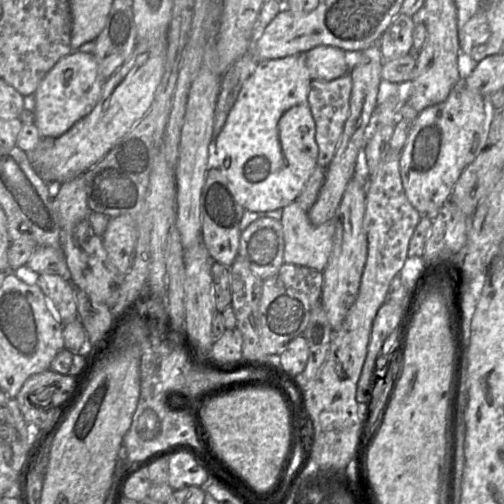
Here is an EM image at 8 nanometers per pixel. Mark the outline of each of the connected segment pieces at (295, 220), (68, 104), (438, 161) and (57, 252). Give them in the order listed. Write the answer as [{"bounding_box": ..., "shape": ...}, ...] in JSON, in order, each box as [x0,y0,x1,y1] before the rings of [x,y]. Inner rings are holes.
[{"bounding_box":[281,201,335,271],"shape":[[[297,201],[283,208],[281,223],[284,233],[284,262],[319,271],[327,266],[333,249],[335,218],[314,225]]]},{"bounding_box":[34,51,106,138],"shape":[[[72,51],[60,58],[34,93],[35,121],[41,137],[57,138],[87,116],[98,103],[106,79],[93,53]]]},{"bounding_box":[400,80,488,216],"shape":[[[463,80],[445,101],[418,114],[401,151],[400,174],[405,194],[421,216],[434,216],[449,200],[464,169],[485,147],[488,133],[484,97],[468,90]]]},{"bounding_box":[27,246,71,281],"shape":[[[50,246],[37,247],[27,263],[35,275],[56,274],[70,281],[71,276],[62,248]]]}]

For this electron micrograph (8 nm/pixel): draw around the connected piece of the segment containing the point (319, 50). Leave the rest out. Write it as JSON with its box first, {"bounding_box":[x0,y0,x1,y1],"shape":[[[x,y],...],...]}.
{"bounding_box":[304,45,350,81],"shape":[[[320,45],[304,53],[312,80],[331,81],[350,71],[348,54],[333,46]]]}

